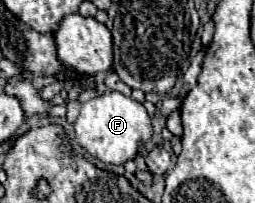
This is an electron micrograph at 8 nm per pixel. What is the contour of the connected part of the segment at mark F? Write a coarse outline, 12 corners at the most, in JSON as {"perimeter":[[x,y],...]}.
{"perimeter":[[105,92],[81,106],[79,146],[125,164],[151,138],[143,104]]}

